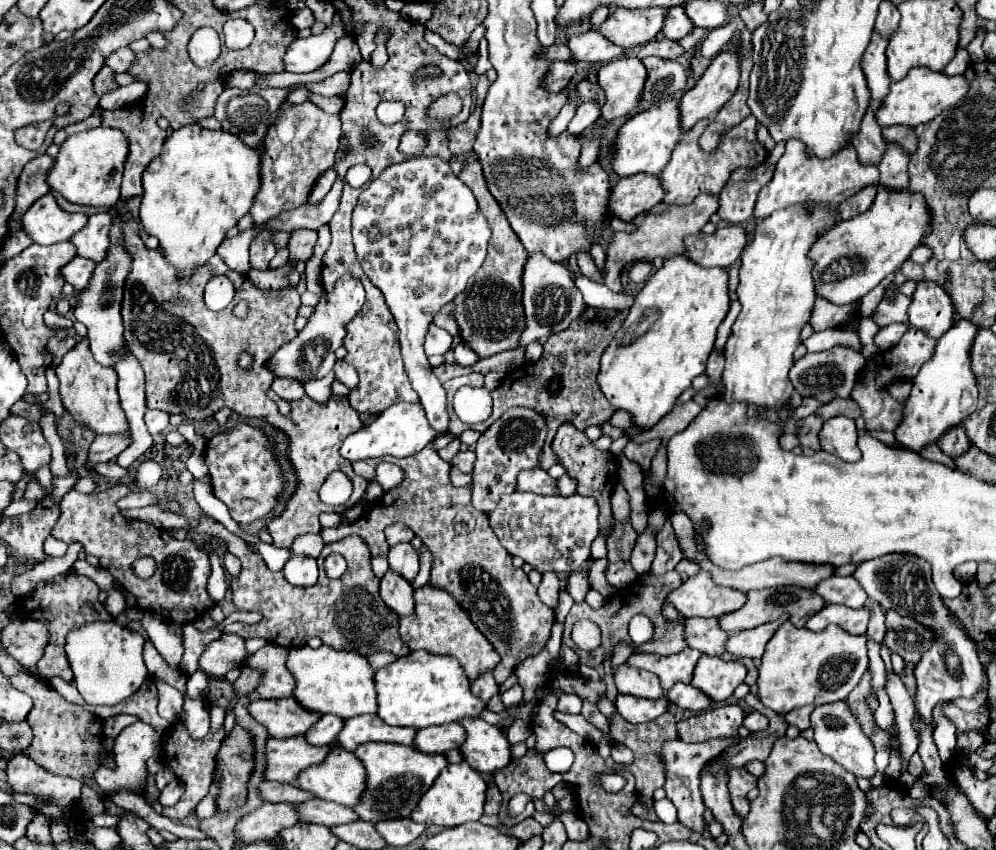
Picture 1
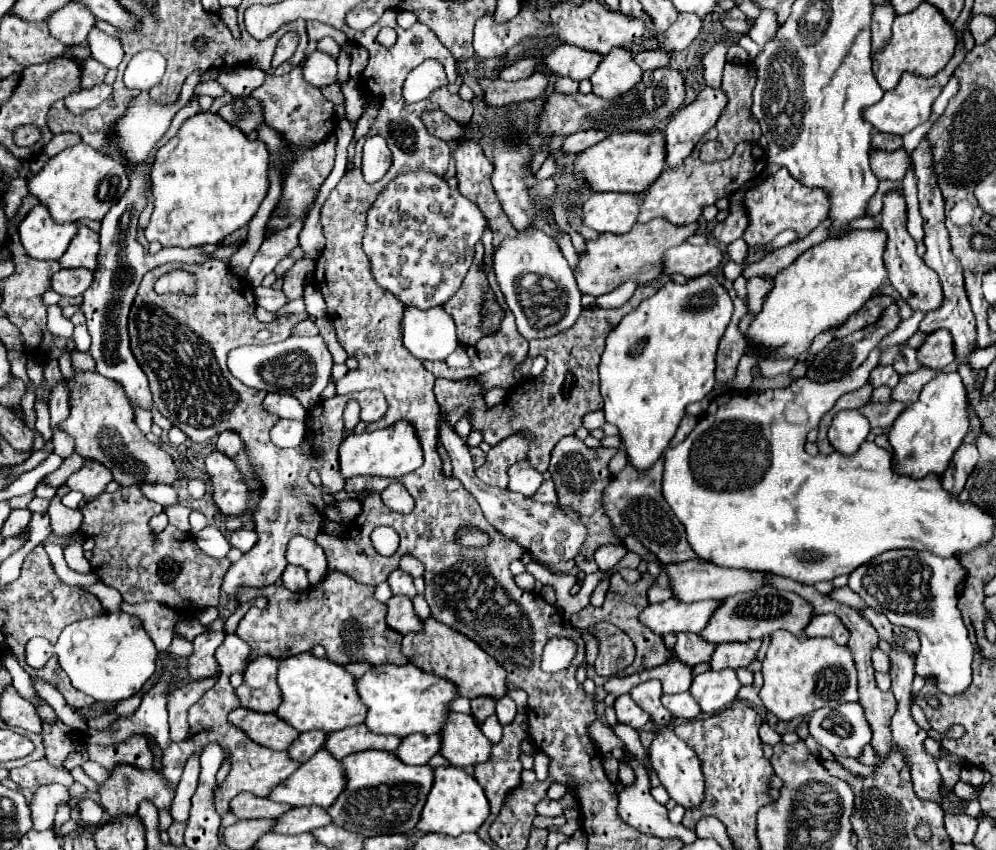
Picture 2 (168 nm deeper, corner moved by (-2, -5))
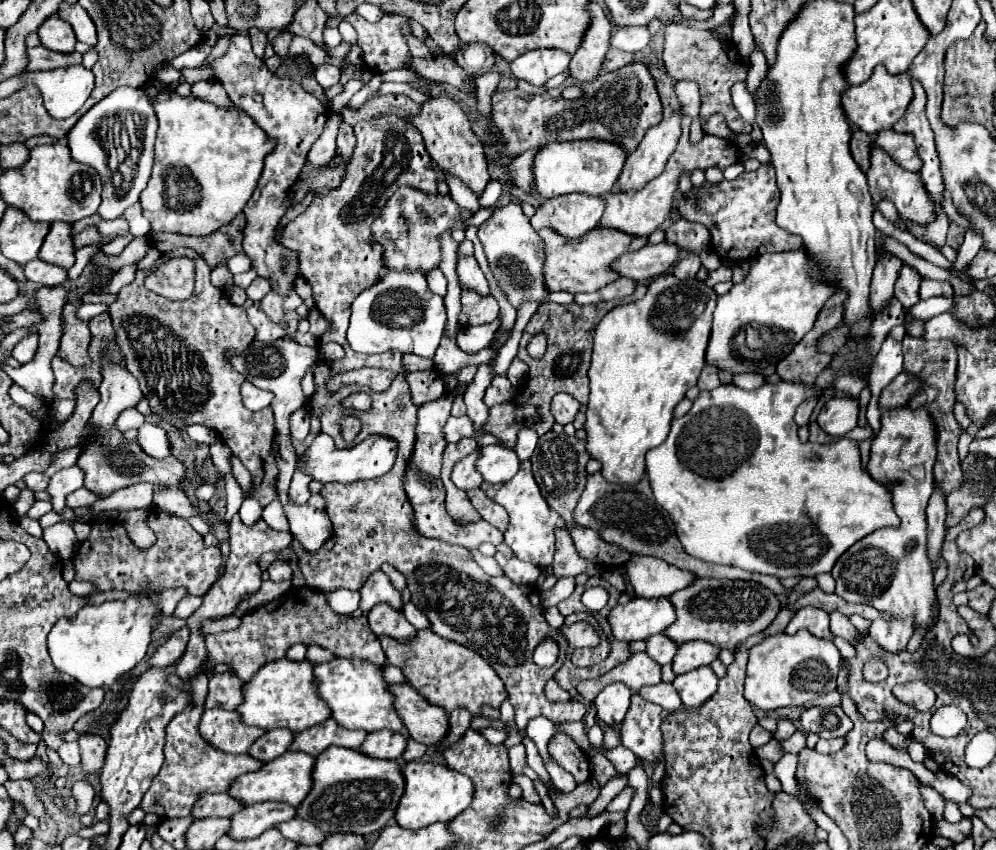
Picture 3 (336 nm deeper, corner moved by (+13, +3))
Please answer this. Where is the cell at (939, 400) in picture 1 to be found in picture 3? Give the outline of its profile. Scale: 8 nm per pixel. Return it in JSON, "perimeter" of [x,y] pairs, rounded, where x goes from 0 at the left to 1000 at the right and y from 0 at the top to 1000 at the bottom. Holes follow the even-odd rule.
{"perimeter":[[[904,478],[904,480],[894,480],[886,485],[886,504],[876,520],[873,529],[873,544],[871,544],[871,555],[878,565],[898,569],[904,567],[904,572],[896,574],[896,591],[898,600],[904,607],[906,616],[904,621],[884,621],[869,631],[867,635],[859,638],[835,668],[835,678],[839,682],[839,699],[851,708],[865,708],[873,711],[880,718],[894,722],[898,727],[918,727],[918,741],[934,741],[942,732],[940,722],[940,689],[936,680],[936,661],[932,656],[932,642],[930,642],[930,612],[928,612],[928,598],[932,593],[932,586],[938,576],[938,544],[940,544],[940,496],[936,494],[936,487],[932,480],[914,480],[914,478]]]}

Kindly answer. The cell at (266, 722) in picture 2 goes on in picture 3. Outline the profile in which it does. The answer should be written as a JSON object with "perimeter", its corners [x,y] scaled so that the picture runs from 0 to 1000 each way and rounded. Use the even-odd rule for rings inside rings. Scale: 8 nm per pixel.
{"perimeter":[[[225,833],[207,835],[201,847],[201,861],[215,880],[233,887],[249,885],[249,880],[267,864],[265,856],[249,854],[241,847],[239,838],[229,838]]]}

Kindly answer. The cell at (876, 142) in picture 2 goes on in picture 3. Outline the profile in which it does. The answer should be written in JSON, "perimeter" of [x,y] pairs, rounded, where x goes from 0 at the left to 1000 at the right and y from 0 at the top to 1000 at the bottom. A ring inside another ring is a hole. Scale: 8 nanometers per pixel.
{"perimeter":[[[857,153],[855,158],[855,165],[853,165],[853,176],[855,176],[855,184],[859,188],[859,193],[869,202],[873,198],[873,179],[876,179],[876,172],[880,167],[880,158],[871,158],[867,153]]]}

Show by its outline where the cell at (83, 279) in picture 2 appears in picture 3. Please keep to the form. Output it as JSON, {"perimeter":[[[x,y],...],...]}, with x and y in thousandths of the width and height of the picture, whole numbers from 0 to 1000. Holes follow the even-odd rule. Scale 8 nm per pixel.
{"perimeter":[[[32,306],[24,313],[24,322],[30,332],[42,336],[62,336],[68,329],[68,320],[56,311],[48,311],[42,306]]]}

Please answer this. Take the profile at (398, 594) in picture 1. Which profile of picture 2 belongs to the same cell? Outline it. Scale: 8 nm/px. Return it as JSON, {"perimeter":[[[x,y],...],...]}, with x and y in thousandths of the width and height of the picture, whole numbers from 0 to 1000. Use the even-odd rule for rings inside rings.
{"perimeter":[[[393,701],[389,706],[389,736],[405,748],[423,741],[423,729],[417,725],[409,701]]]}

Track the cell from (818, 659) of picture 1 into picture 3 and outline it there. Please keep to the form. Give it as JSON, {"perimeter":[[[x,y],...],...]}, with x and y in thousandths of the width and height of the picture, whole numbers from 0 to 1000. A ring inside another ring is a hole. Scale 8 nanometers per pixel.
{"perimeter":[[[803,741],[797,748],[777,746],[753,762],[749,791],[749,824],[763,835],[779,835],[787,831],[807,831],[821,819],[839,812],[839,795],[843,786],[843,767],[835,753],[815,748]]]}

